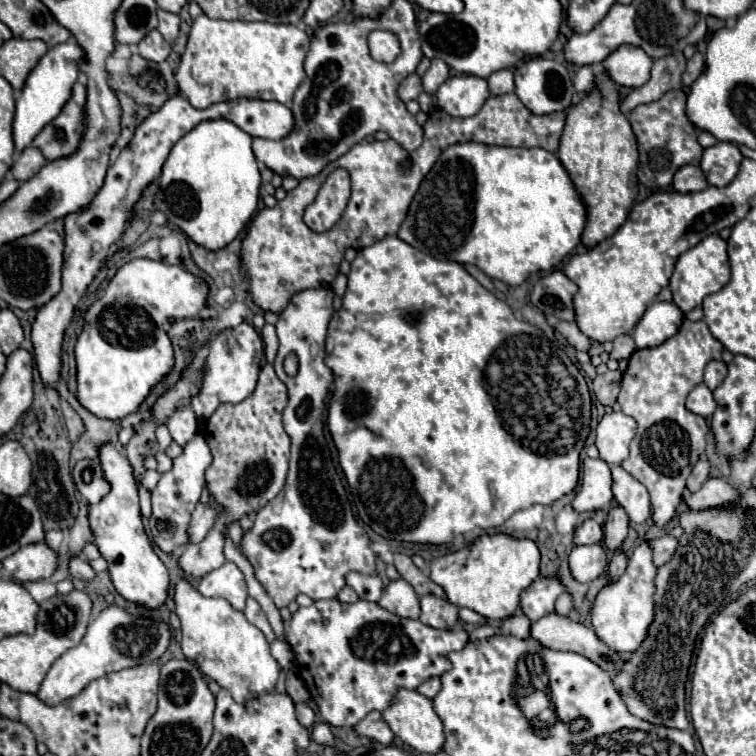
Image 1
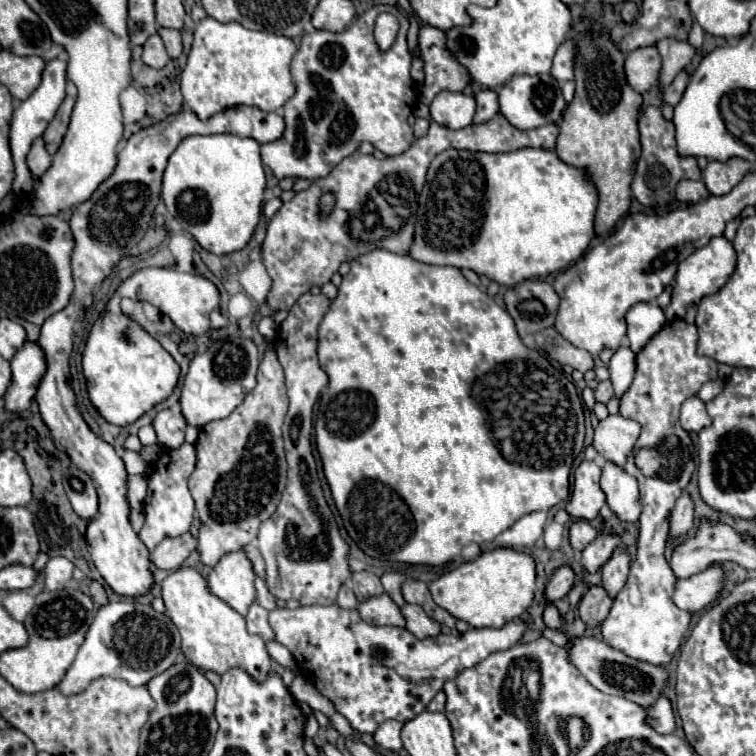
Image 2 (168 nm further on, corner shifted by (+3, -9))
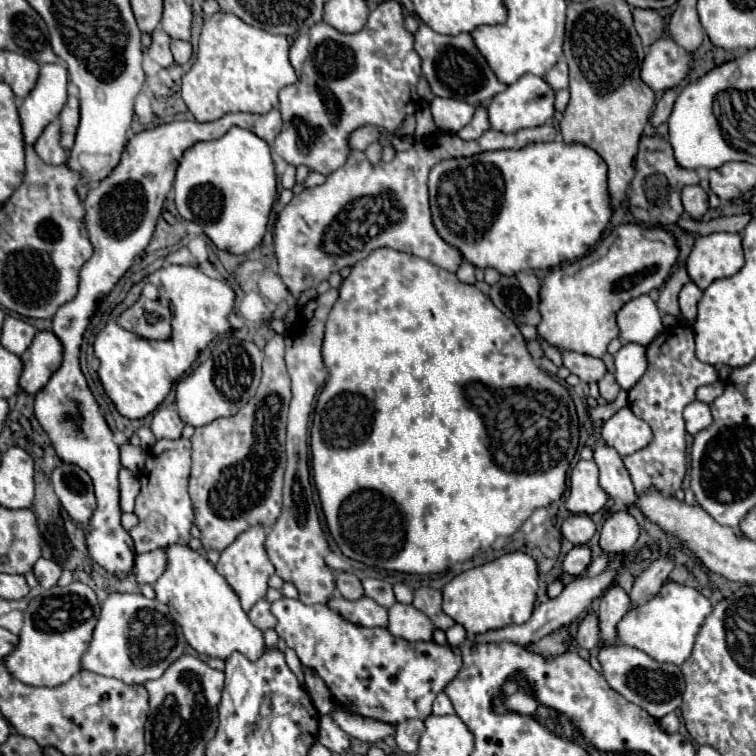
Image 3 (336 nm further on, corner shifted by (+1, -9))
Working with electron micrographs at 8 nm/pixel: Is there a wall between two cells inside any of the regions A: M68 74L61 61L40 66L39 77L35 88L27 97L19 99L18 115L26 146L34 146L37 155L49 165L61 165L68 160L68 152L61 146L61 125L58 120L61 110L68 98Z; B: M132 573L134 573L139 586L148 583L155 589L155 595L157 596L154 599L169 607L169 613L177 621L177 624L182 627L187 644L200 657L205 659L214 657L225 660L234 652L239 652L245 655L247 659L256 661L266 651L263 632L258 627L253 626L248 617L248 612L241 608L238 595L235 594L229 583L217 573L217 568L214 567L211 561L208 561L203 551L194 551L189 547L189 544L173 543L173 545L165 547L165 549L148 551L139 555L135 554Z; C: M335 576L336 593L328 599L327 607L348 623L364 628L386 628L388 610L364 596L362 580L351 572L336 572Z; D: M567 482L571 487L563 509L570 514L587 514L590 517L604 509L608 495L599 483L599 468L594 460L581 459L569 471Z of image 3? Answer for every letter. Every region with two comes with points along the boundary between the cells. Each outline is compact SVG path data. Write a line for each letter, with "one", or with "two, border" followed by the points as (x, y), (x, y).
A: two, border (57, 120), (53, 120), (40, 133), (33, 143), (34, 145)
B: two, border (164, 549), (166, 564), (152, 585)
C: two, border (336, 593), (349, 600), (355, 600), (363, 596)
D: one

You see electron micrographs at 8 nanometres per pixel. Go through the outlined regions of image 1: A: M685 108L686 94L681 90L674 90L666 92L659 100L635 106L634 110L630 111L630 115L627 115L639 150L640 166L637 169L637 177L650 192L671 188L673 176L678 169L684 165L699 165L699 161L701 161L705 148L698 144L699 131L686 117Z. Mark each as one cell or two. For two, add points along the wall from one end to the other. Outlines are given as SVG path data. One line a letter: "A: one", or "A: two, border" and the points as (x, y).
A: one

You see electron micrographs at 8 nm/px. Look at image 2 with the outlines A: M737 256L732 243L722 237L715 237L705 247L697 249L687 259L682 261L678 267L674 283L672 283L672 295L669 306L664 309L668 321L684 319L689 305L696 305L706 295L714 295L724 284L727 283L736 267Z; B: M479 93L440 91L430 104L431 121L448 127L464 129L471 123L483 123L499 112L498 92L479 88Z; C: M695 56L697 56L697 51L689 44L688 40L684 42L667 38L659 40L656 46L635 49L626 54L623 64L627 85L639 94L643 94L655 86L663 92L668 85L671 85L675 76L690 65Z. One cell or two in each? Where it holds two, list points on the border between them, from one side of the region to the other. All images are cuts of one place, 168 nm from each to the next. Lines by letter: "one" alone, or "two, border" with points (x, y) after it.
A: one
B: two, border (474, 93), (476, 109), (472, 119), (473, 122)
C: two, border (656, 46), (661, 60), (657, 76), (657, 86)

